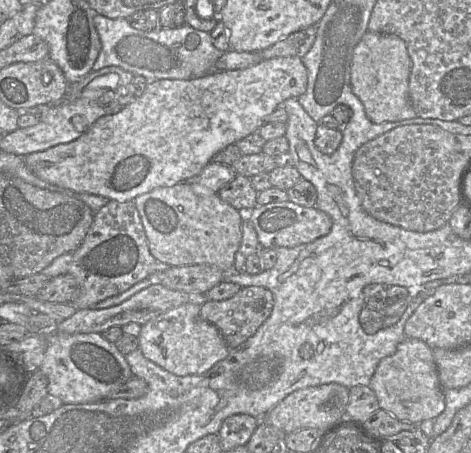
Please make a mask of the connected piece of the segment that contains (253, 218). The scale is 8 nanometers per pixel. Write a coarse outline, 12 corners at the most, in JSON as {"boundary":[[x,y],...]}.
{"boundary":[[290,201],[246,212],[262,248],[292,248],[327,235],[332,220]]}

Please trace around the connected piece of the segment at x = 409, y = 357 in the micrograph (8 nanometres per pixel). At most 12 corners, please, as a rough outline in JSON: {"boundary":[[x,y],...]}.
{"boundary":[[407,338],[370,381],[379,407],[419,424],[445,409],[433,349]]}

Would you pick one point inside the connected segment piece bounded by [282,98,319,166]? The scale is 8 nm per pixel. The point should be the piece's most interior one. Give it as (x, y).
(298, 120)

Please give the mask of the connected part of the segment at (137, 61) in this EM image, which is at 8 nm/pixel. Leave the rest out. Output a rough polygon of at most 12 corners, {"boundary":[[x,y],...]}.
{"boundary":[[95,13],[92,71],[148,81],[217,71],[224,54],[186,23],[152,31]]}

